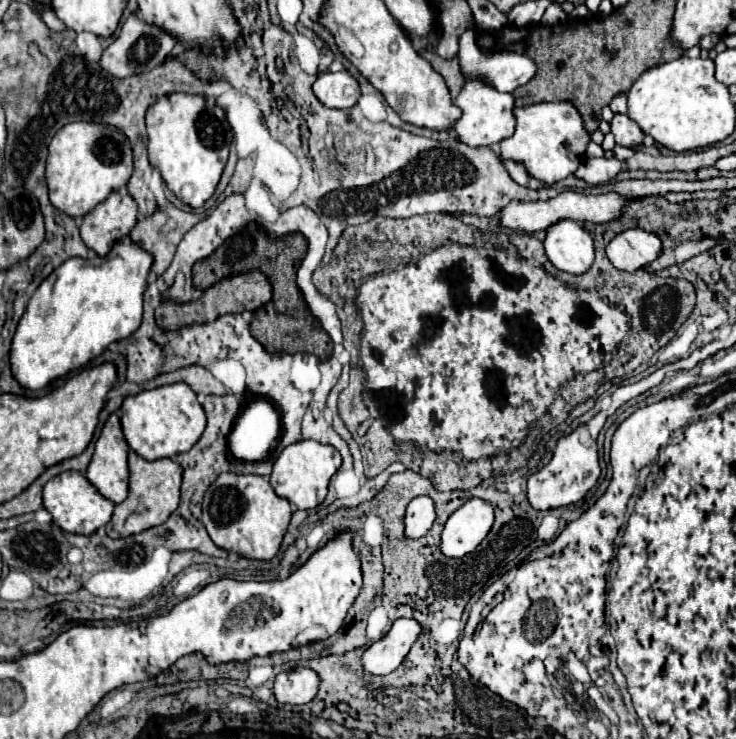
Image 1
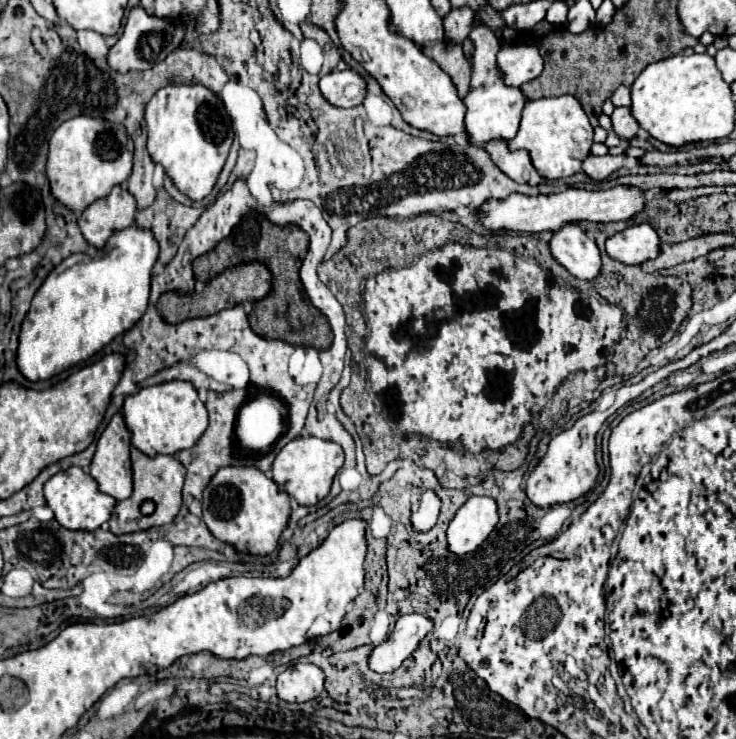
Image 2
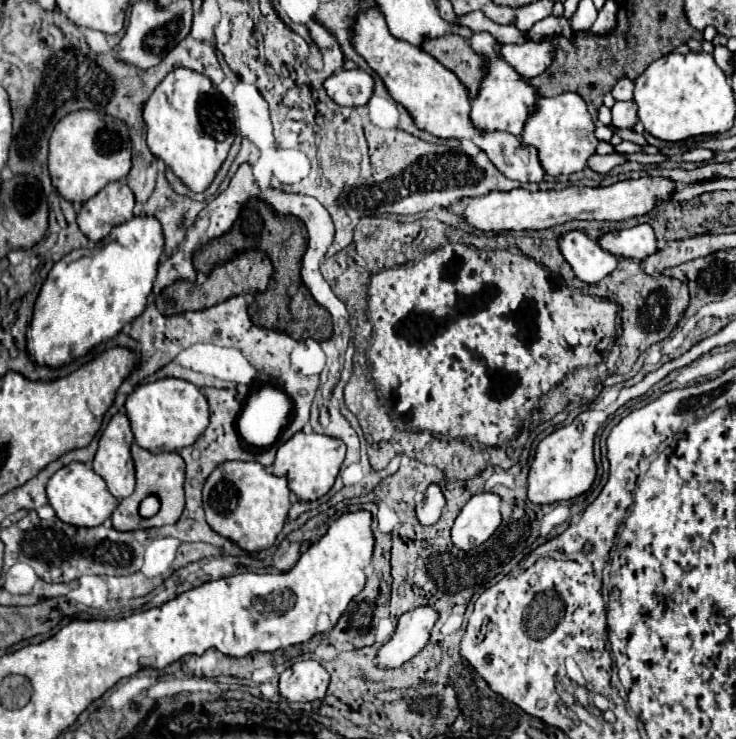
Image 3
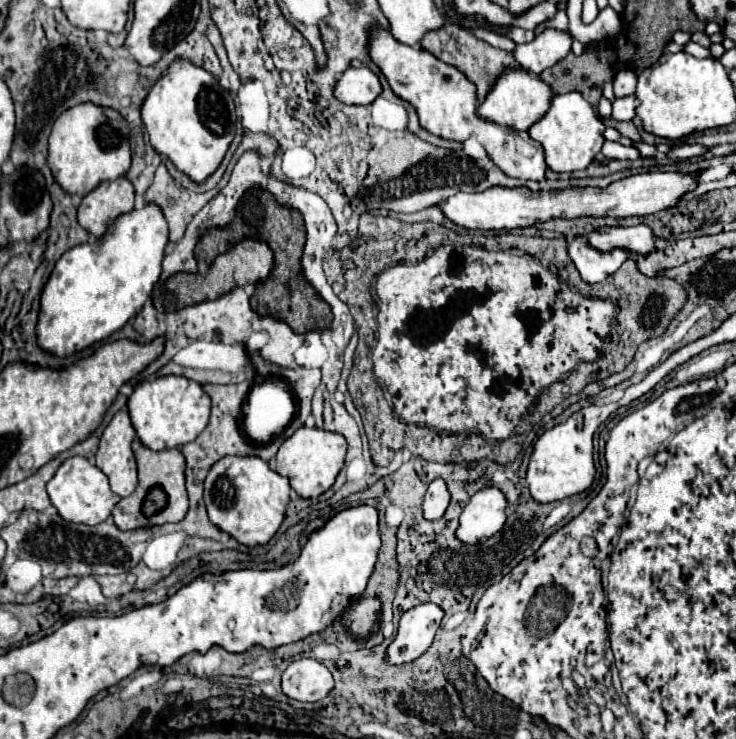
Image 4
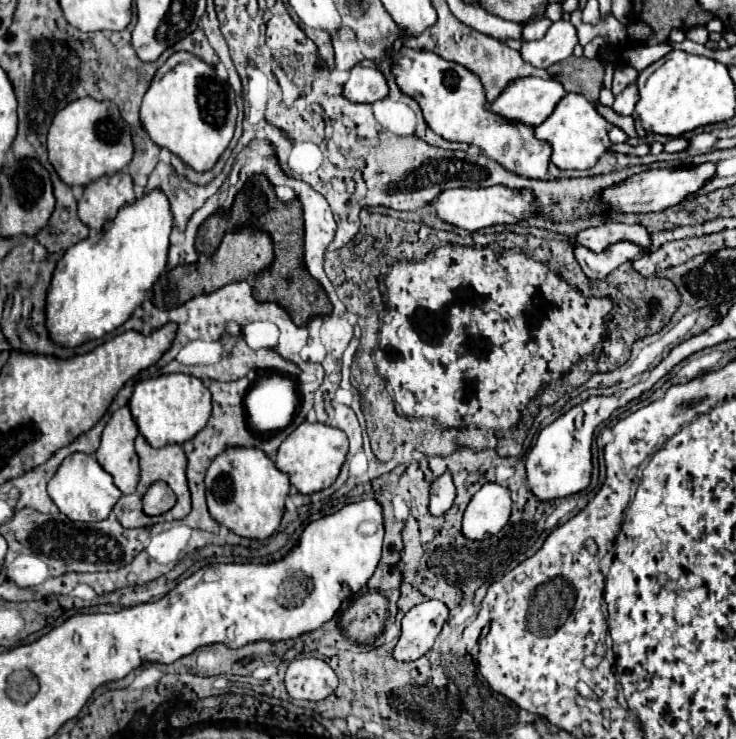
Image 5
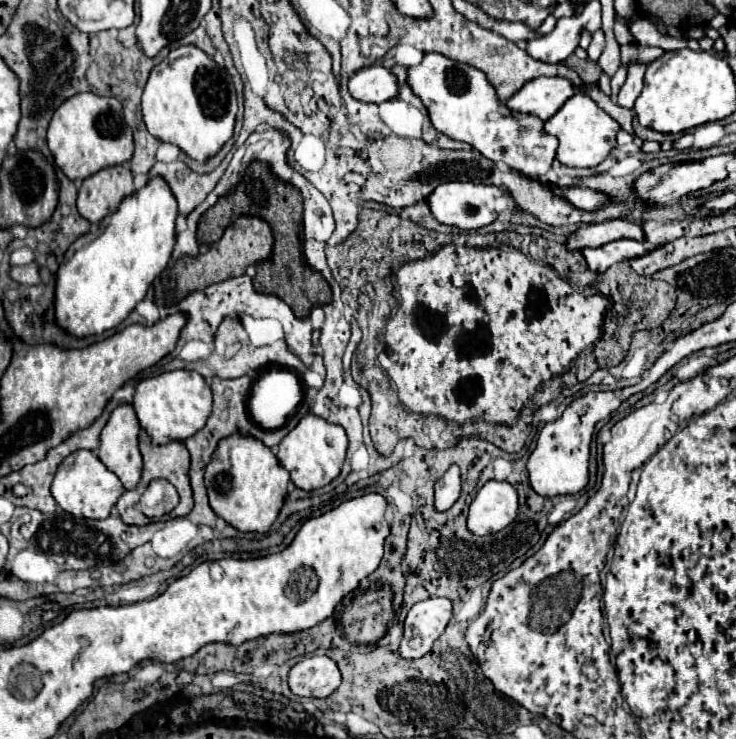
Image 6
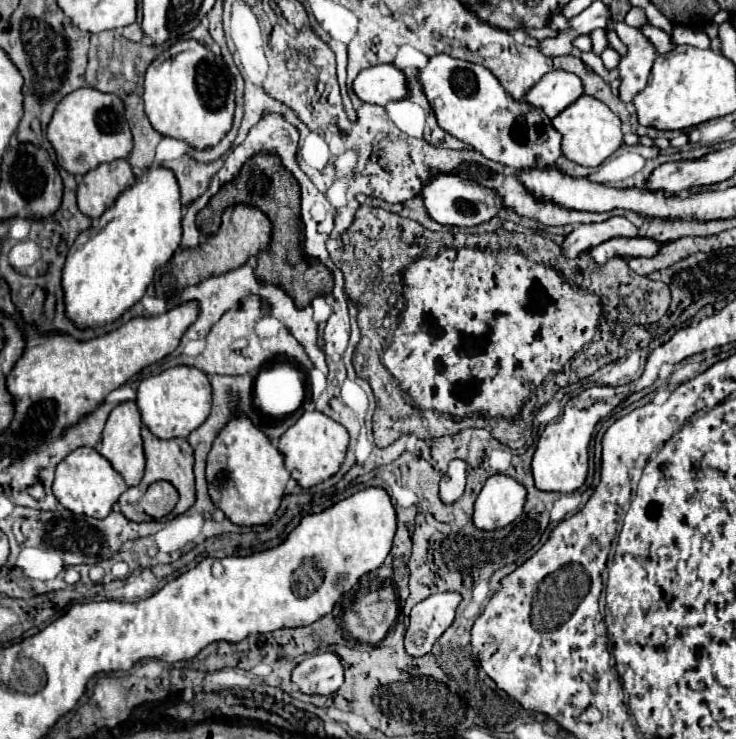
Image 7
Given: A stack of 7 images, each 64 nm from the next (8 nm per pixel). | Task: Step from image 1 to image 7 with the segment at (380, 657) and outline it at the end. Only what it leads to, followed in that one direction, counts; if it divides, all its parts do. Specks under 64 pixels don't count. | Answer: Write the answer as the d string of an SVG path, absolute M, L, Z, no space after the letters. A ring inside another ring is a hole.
M442 592L428 596L412 608L404 636L404 648L410 656L424 656L432 650L434 642L452 624L460 600L456 592Z

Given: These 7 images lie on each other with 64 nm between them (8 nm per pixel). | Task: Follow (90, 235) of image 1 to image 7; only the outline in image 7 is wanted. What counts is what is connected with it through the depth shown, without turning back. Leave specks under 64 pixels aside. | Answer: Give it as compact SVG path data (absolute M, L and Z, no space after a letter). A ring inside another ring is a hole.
M114 160L90 170L78 184L78 208L88 218L100 218L116 198L134 184L132 168L126 160Z

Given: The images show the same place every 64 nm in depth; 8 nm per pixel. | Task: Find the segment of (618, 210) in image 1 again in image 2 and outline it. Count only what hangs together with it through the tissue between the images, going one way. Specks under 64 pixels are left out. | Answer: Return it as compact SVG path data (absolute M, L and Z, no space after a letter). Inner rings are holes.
M616 186L610 190L588 192L580 188L566 188L564 192L550 196L524 196L510 194L506 200L488 200L478 214L480 222L490 230L510 230L510 232L542 232L542 230L558 230L568 222L616 222L628 220L636 212L644 208L644 192L638 188Z

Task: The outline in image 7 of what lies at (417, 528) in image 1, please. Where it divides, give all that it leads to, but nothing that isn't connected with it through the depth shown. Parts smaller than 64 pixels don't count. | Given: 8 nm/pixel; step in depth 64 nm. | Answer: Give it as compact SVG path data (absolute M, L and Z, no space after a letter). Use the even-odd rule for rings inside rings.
M452 460L446 474L440 480L440 500L444 504L454 504L462 494L466 486L466 464L462 460Z

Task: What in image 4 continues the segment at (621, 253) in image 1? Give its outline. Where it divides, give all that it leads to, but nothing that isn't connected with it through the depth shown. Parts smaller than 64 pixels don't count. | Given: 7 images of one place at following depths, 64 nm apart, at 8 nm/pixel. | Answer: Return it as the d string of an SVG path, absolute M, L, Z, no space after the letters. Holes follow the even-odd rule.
M638 224L632 228L622 228L622 226L608 228L606 226L606 228L602 228L602 232L600 230L592 232L588 236L588 242L602 252L622 248L622 250L628 250L632 254L646 256L654 250L654 234L644 224Z

